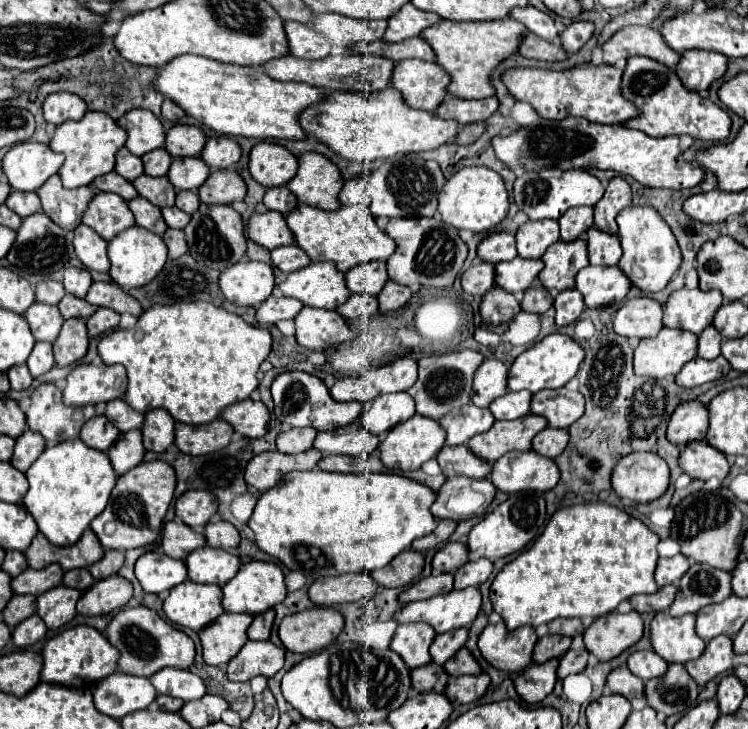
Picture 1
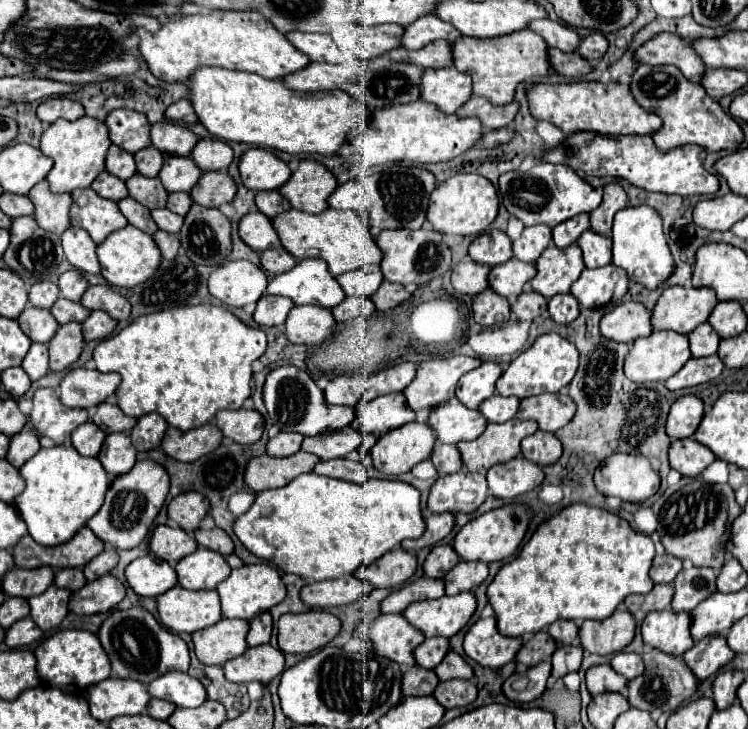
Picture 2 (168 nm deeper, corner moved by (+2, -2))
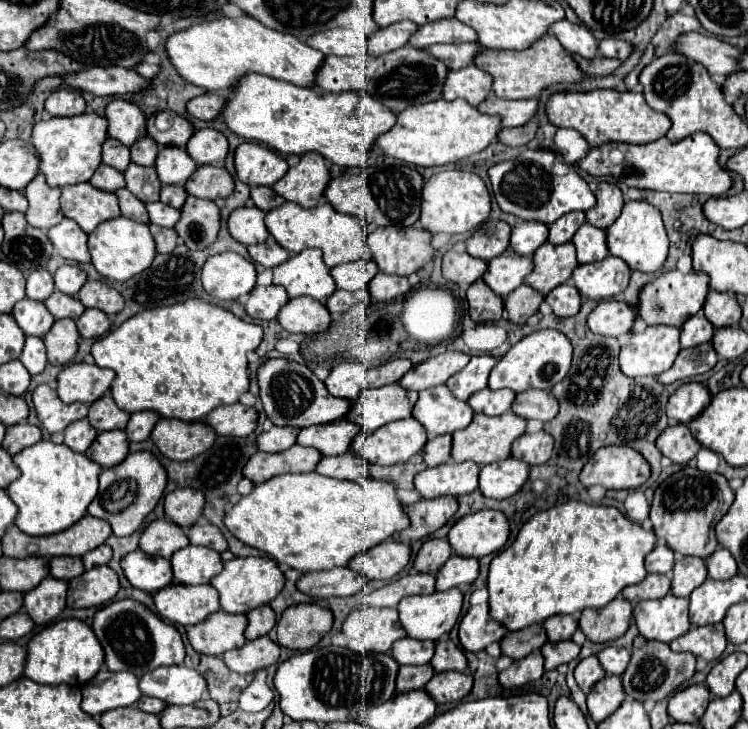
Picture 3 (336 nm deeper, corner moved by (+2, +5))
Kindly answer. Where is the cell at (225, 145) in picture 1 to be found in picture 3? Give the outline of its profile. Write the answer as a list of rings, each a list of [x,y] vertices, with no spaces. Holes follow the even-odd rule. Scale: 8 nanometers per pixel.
[[[214,128],[196,130],[186,144],[188,154],[196,164],[222,164],[228,154],[228,140],[222,132]]]

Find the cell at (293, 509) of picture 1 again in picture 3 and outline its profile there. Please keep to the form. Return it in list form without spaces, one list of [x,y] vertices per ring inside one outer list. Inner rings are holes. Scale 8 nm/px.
[[[306,472],[274,476],[268,482],[256,484],[254,490],[248,496],[242,496],[240,502],[226,514],[224,524],[240,542],[274,556],[276,562],[284,562],[300,572],[312,572],[348,566],[356,554],[382,544],[394,532],[406,530],[410,526],[410,518],[396,496],[396,484],[392,480],[362,478],[360,484],[354,480],[338,480]]]

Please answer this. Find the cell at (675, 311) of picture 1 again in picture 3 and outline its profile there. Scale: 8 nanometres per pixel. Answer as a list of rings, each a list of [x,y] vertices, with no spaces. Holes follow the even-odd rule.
[[[678,270],[664,272],[654,282],[642,288],[638,316],[646,324],[666,324],[666,326],[680,328],[690,316],[694,316],[704,306],[706,294],[708,294],[708,276],[706,274],[696,274],[696,272],[682,274]]]

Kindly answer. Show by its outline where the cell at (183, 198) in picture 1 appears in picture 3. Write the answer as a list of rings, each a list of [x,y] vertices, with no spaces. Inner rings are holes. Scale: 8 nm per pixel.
[[[162,186],[160,202],[168,204],[168,206],[174,206],[174,208],[182,208],[186,196],[188,196],[188,194],[186,194],[184,186]]]

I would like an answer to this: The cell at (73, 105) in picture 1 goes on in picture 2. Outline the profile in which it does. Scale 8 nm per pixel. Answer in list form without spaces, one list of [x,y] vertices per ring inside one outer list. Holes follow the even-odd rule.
[[[50,97],[42,101],[38,107],[38,117],[44,123],[54,123],[58,119],[74,121],[80,115],[84,115],[84,107],[78,101],[68,99],[68,97]]]

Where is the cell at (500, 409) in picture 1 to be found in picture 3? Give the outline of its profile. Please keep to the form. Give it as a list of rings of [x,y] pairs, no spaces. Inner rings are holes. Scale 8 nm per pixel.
[[[484,388],[476,394],[472,394],[472,398],[468,402],[472,402],[474,412],[482,412],[486,416],[500,416],[510,410],[514,398],[516,398],[516,394],[508,388],[502,388],[502,390]]]

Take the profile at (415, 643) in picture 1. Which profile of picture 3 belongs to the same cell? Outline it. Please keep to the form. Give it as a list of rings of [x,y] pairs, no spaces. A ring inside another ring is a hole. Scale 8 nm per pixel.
[[[360,608],[342,624],[342,632],[350,638],[350,648],[356,652],[390,652],[392,644],[406,638],[406,630],[398,620],[396,608]]]

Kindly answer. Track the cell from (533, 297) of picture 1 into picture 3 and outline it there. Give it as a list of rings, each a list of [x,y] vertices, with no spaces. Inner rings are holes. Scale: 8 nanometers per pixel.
[[[528,284],[518,286],[518,288],[516,288],[512,294],[508,294],[506,300],[504,300],[504,306],[506,306],[506,310],[508,310],[510,322],[520,324],[520,326],[526,324],[526,320],[528,320],[532,314],[538,312],[538,306],[542,304],[542,300],[544,300],[544,296],[542,296],[538,290],[534,290],[532,286],[528,286]]]

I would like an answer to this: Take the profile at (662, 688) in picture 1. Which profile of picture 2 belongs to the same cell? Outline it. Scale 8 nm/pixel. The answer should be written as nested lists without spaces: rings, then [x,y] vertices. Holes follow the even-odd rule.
[[[650,649],[642,653],[644,659],[644,673],[636,679],[628,681],[628,701],[636,709],[644,711],[676,711],[682,701],[686,701],[698,687],[698,677],[692,673],[692,669],[684,663],[682,657],[674,657],[668,653],[662,653],[658,649]]]

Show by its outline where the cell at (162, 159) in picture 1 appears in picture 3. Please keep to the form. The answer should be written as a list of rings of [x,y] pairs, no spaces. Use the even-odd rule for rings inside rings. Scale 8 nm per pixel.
[[[146,136],[140,142],[134,142],[130,146],[130,154],[132,154],[132,162],[140,164],[140,166],[154,166],[156,156],[158,156],[158,144]]]

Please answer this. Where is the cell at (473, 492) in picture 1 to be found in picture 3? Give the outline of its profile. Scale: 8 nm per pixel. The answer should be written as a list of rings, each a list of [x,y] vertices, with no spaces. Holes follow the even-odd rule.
[[[448,462],[436,468],[426,468],[414,478],[414,486],[422,498],[464,496],[478,490],[480,466],[476,462]]]

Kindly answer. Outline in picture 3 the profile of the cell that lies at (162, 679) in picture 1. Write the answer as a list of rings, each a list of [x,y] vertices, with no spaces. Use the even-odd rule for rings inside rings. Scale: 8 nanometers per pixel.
[[[160,666],[140,680],[140,690],[146,696],[164,700],[166,704],[192,704],[206,692],[206,680],[200,672],[188,666]]]

